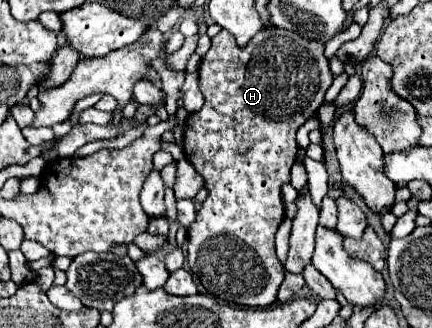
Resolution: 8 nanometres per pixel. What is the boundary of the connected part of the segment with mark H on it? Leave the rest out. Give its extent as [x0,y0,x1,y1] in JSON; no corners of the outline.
[183,27,333,307]

